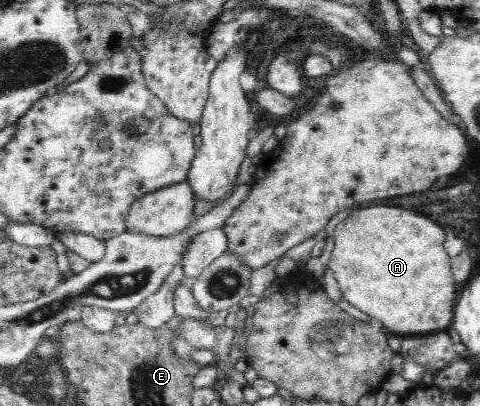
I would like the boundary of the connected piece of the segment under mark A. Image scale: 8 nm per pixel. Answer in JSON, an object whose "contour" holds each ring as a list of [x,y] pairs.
{"contour":[[[375,205],[369,209],[353,209],[349,217],[335,227],[333,238],[328,265],[333,270],[342,299],[369,317],[379,319],[386,333],[400,337],[429,334],[452,323],[455,287],[449,271],[449,255],[443,249],[445,233],[435,221],[415,215],[409,209]]]}

